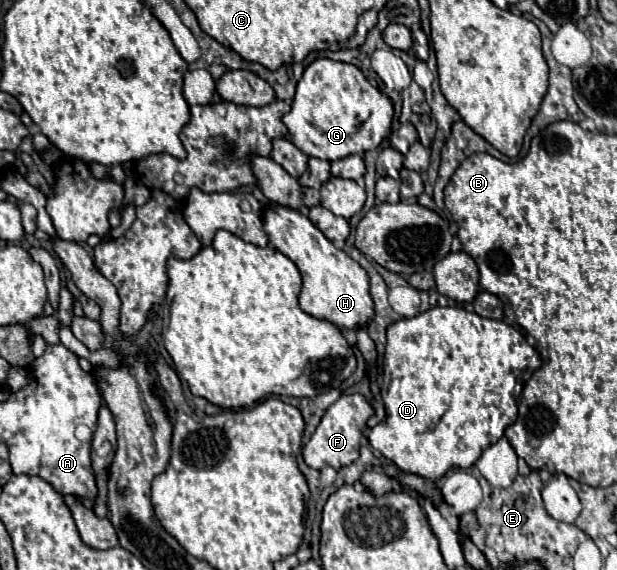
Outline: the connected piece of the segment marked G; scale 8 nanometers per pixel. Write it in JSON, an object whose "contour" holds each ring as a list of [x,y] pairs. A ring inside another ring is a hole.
{"contour":[[[319,58],[307,66],[297,84],[291,110],[283,116],[289,140],[307,156],[327,162],[375,150],[389,134],[391,120],[391,100],[373,88],[357,66],[329,58]]]}

